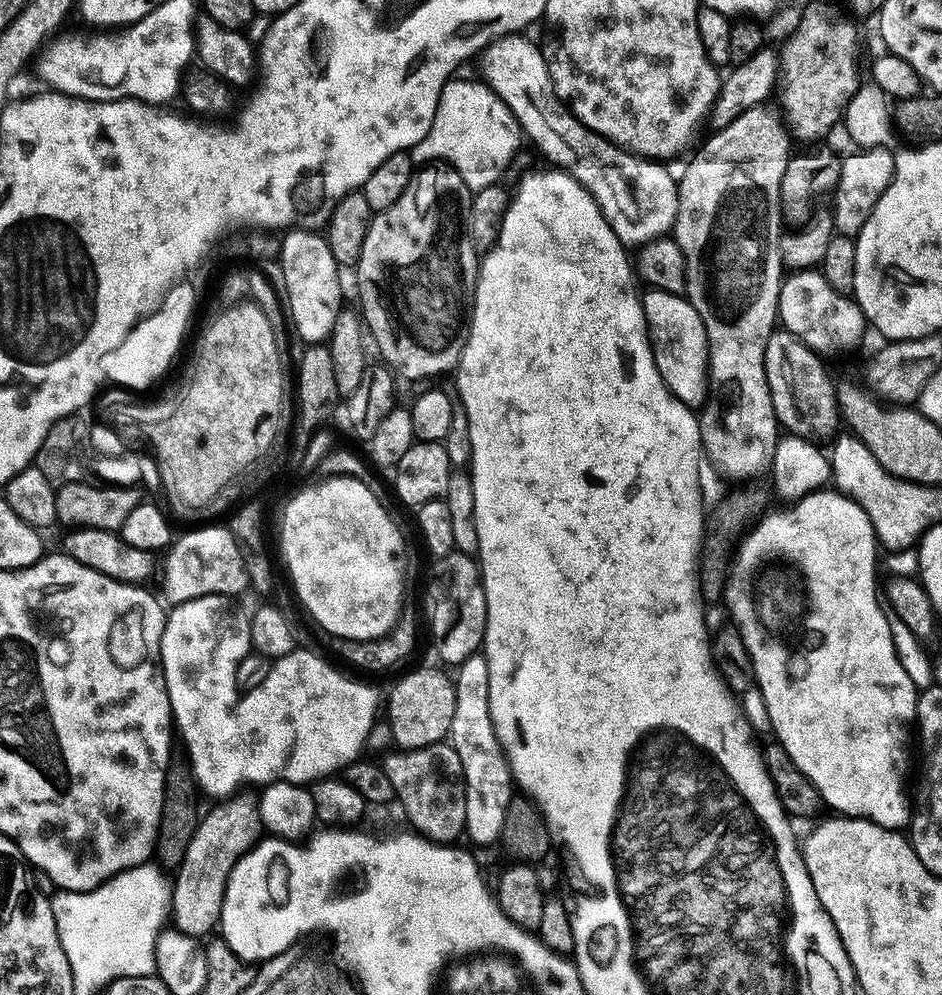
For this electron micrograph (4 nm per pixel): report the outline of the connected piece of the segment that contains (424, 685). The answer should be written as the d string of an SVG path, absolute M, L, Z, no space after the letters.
M420 668L417 672L408 672L396 685L392 688L392 693L386 696L386 712L388 708L388 714L386 714L386 720L390 724L390 729L393 730L393 742L397 749L411 750L414 748L425 748L431 744L441 743L451 733L452 723L454 722L454 706L456 705L456 686L451 675L448 676L444 672L439 672L436 668Z

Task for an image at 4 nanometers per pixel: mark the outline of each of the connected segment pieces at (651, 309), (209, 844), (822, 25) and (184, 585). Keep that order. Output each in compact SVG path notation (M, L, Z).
M648 288L642 296L648 339L652 342L654 362L666 386L689 408L696 410L705 403L708 391L708 339L706 326L687 295Z
M233 794L221 799L217 808L209 812L207 809L201 815L200 824L194 830L194 838L190 838L190 846L186 846L180 867L175 869L170 916L173 921L176 919L174 922L179 931L188 936L207 937L207 932L219 925L230 874L241 858L261 839L262 825L257 797L240 795L244 794Z
M808 4L800 25L788 36L788 41L778 48L780 71L778 73L778 96L784 107L782 119L791 135L800 140L820 140L835 124L841 123L845 108L862 84L856 77L856 28L844 20L831 20L820 4Z
M206 524L203 526L198 526L195 528L198 528L196 530L192 530L180 537L180 535L175 539L175 542L169 547L169 550L167 551L167 558L166 558L166 564L162 566L162 572L164 568L164 594L166 596L165 601L167 603L170 603L171 605L178 605L182 604L188 600L193 600L196 597L202 597L202 596L211 596L211 595L231 595L236 596L237 593L242 591L244 588L247 589L248 583L248 570L245 566L245 558L244 554L240 548L240 544L237 542L237 540L234 538L232 531L229 527L224 526L224 528L220 526L212 526L216 524Z

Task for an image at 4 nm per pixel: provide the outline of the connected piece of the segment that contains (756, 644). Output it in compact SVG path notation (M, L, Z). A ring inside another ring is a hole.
M817 490L791 505L781 516L765 515L739 541L734 560L740 563L740 573L729 575L724 588L723 603L728 604L728 612L734 616L733 623L743 634L747 650L752 659L752 674L755 687L760 687L760 696L764 699L764 712L772 723L775 743L781 744L790 754L792 764L814 782L825 805L833 808L833 813L849 818L869 820L883 828L900 830L909 823L910 807L908 796L904 793L904 775L908 772L908 731L913 731L916 718L916 698L918 689L910 682L910 674L902 670L898 654L894 650L894 638L890 634L889 613L885 605L876 597L876 552L878 541L870 518L848 496L835 490Z

